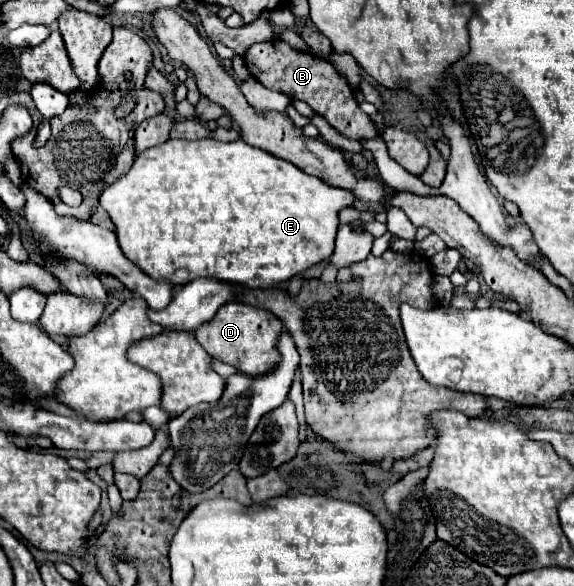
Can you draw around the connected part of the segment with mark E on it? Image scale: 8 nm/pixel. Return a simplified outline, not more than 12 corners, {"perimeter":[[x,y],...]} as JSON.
{"perimeter":[[168,140],[100,196],[176,286],[328,260],[342,188],[234,142]]}

